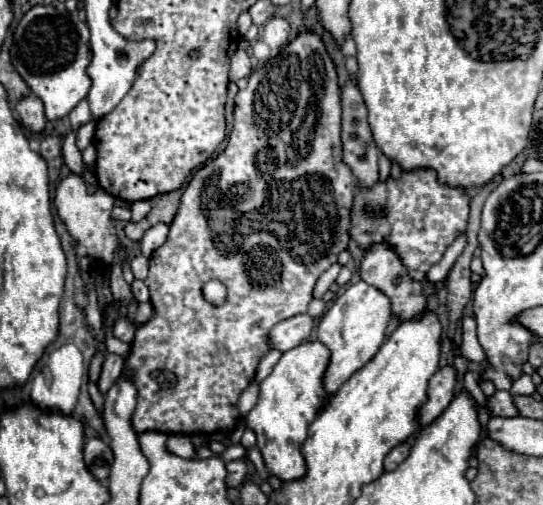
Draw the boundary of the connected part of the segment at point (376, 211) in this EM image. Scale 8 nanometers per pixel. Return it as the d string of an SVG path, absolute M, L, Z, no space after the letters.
M435 169L401 171L399 179L389 177L373 187L357 185L351 207L349 237L365 251L371 245L387 243L403 261L415 281L423 281L427 271L441 261L447 247L467 229L469 195L461 187L439 183Z

